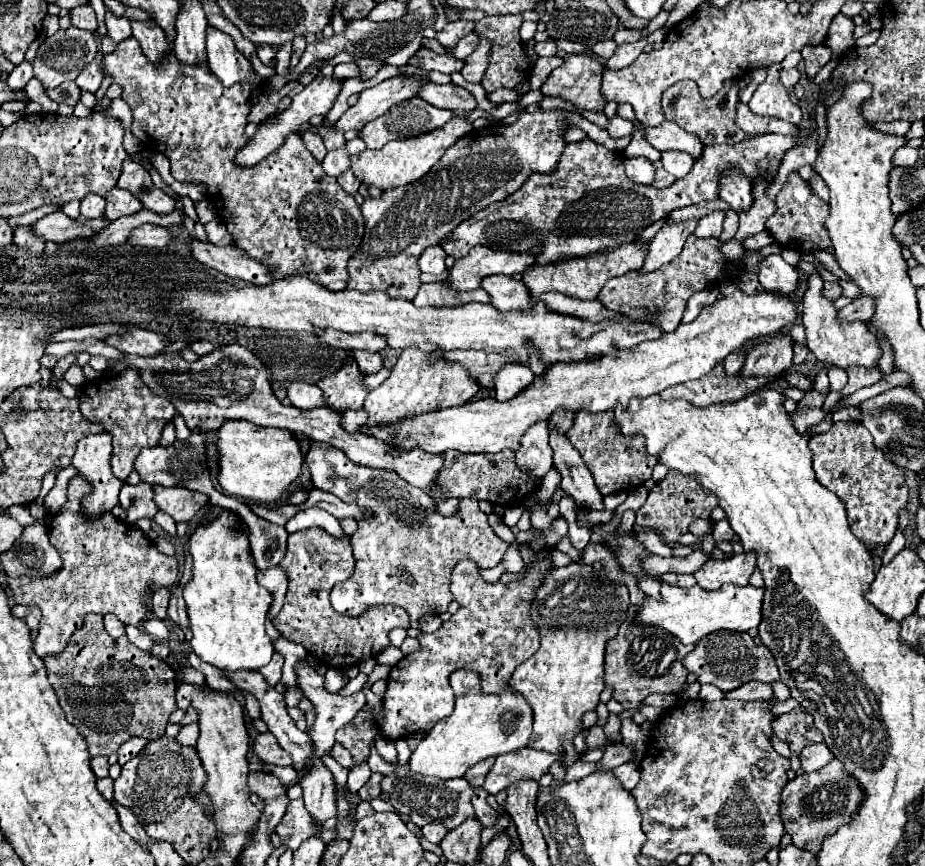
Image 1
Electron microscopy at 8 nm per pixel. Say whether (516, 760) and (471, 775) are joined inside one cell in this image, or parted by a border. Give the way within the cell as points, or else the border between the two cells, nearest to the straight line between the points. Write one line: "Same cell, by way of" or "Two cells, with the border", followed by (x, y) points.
Two cells, with the border (483, 786), (485, 777), (487, 776), (487, 773), (490, 771), (490, 768), (493, 766), (494, 760), (496, 758)

